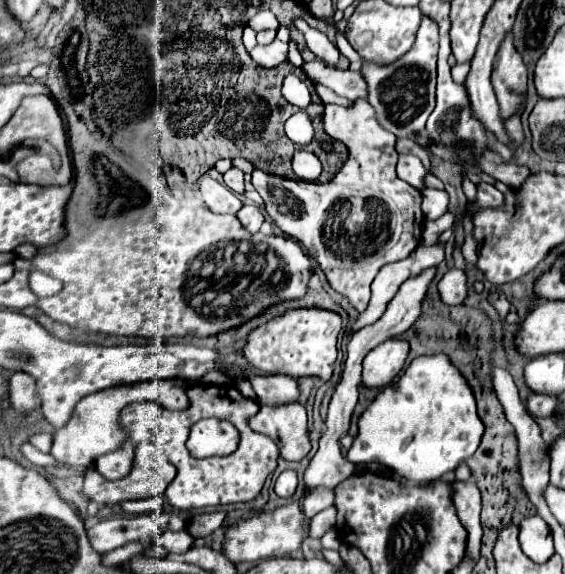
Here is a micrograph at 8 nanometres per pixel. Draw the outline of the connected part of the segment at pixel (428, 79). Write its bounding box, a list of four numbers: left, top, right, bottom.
[361,17,439,137]

